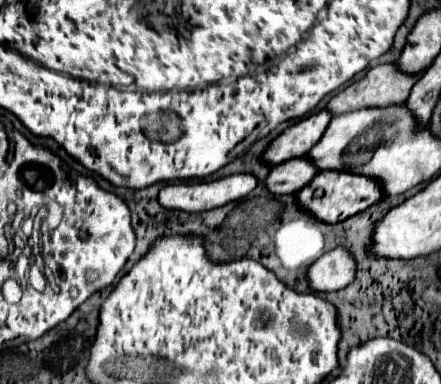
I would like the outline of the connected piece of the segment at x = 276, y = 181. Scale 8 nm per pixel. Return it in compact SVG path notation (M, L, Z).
M309 156L291 158L287 162L273 166L267 178L267 188L275 196L293 194L305 188L317 174L319 174L319 166Z

